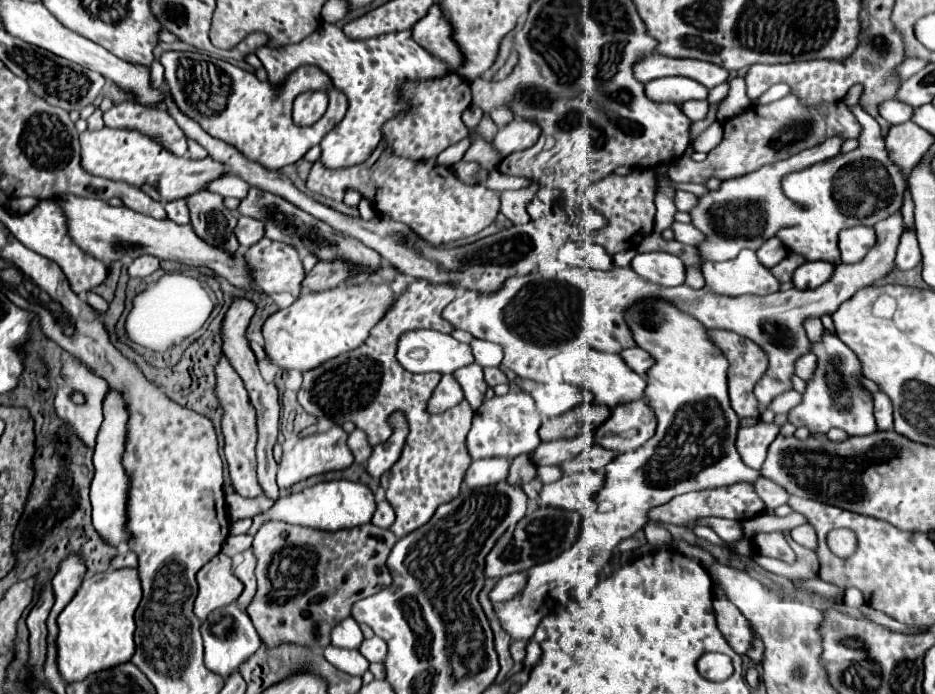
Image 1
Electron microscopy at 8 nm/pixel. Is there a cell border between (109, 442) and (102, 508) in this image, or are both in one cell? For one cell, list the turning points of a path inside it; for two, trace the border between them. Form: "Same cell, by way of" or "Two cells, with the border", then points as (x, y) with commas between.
Same cell, by way of (115, 475)

